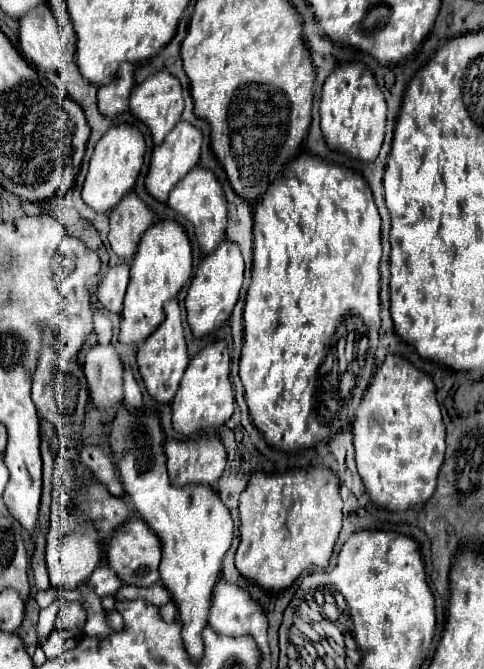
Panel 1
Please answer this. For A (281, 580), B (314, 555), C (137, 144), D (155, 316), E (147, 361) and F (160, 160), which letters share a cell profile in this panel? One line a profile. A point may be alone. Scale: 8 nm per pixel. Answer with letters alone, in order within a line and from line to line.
A B
C
D
E
F

